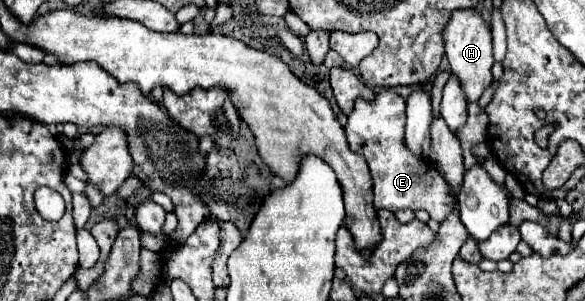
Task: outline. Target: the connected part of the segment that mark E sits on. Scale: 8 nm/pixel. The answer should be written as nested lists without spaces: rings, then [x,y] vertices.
[[[381,90],[375,94],[375,100],[355,100],[355,108],[349,114],[349,122],[345,126],[349,148],[361,154],[367,160],[367,166],[373,176],[373,194],[377,210],[403,210],[409,208],[413,212],[427,210],[433,220],[441,222],[447,212],[453,210],[451,196],[447,194],[449,186],[435,166],[427,166],[427,162],[419,156],[413,156],[405,146],[405,102],[393,90]]]

